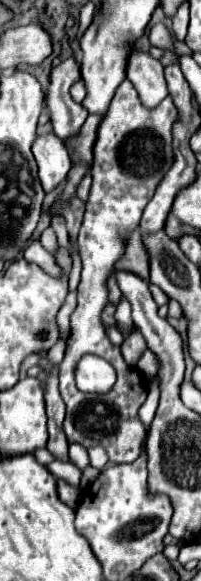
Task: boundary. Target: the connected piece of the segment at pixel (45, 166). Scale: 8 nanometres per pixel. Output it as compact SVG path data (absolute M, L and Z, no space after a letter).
M54 134L38 136L32 146L34 158L38 162L38 178L42 182L44 192L52 192L60 182L66 180L66 172L70 170L70 154L62 140Z

